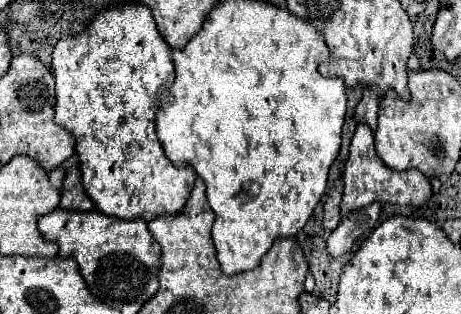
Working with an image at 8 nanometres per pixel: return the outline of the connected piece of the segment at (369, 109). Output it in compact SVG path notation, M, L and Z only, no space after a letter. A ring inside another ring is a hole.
M367 88L363 90L363 98L355 108L355 118L359 122L367 122L371 130L375 130L377 126L377 104L379 104L379 96L371 88Z

